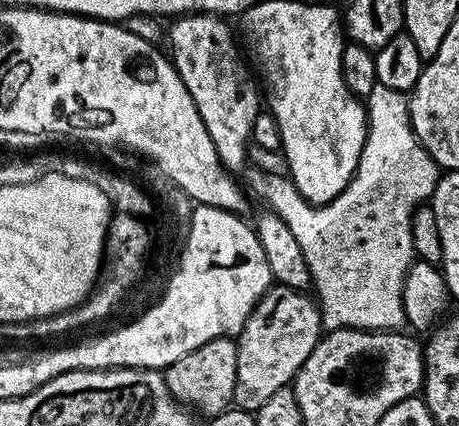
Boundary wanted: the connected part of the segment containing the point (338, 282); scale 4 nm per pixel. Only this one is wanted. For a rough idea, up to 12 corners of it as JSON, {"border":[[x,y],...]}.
{"border":[[377,84],[328,204],[252,166],[310,266],[325,329],[405,327],[412,215],[442,170]]}

